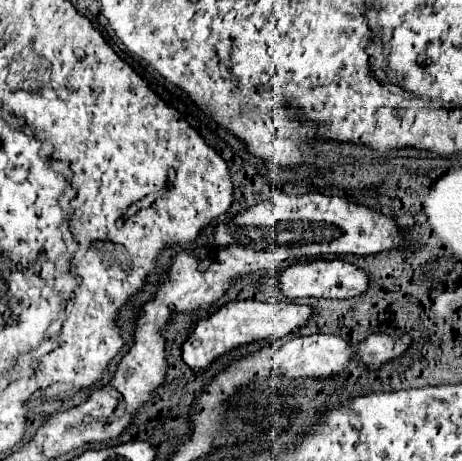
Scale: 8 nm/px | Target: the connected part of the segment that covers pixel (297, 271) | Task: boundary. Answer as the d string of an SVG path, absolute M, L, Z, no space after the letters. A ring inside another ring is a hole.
M314 260L286 268L278 276L276 288L288 298L354 298L368 290L370 276L366 270L344 260Z

